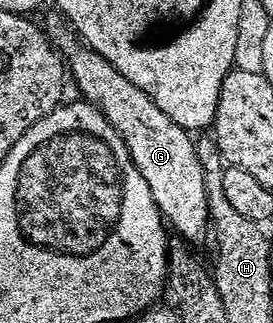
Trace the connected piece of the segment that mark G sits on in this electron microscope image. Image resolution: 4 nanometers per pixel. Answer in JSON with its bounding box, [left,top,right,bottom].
[45,17,208,244]

